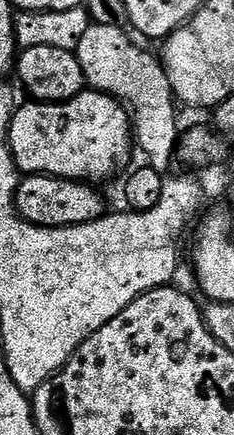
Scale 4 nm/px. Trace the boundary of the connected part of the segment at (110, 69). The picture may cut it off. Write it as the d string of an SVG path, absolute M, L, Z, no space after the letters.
M92 24L74 52L79 57L87 86L111 94L130 107L133 111L133 138L138 149L139 146L143 149L143 154L147 157L144 159L150 165L164 168L171 161L176 161L176 150L181 137L179 118L175 115L177 99L171 91L162 61L156 55L154 58L149 51L142 50L134 40L136 41L124 28Z

